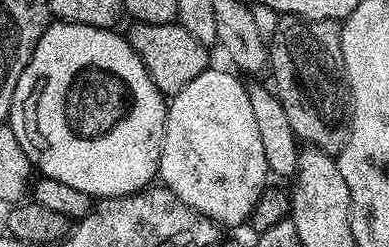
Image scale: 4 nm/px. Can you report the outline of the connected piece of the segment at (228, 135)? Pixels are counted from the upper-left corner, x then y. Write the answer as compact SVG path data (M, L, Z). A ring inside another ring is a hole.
M208 67L201 75L197 75L197 79L193 79L193 83L170 98L158 176L161 181L163 177L162 184L172 189L177 199L220 226L239 225L242 221L244 224L250 218L257 199L268 188L269 170L256 116L253 115L247 86L243 81L239 82L233 74L223 69Z

